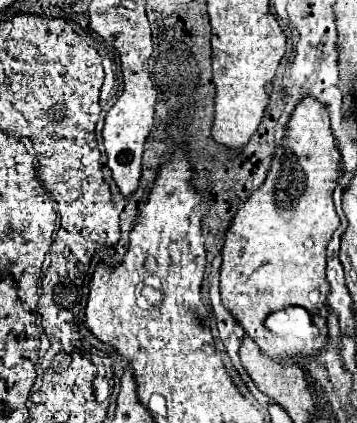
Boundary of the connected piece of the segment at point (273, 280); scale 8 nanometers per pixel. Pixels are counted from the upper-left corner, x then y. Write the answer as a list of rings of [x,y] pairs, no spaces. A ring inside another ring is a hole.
[[[304,99],[292,113],[286,139],[280,143],[280,149],[272,161],[272,167],[264,185],[248,197],[248,201],[236,213],[236,217],[232,219],[226,231],[224,247],[222,247],[222,267],[220,267],[222,305],[230,311],[236,323],[242,325],[244,333],[250,335],[250,339],[254,339],[260,351],[271,358],[280,360],[299,357],[304,363],[305,358],[320,352],[328,343],[326,295],[330,293],[330,287],[326,283],[326,245],[340,223],[332,203],[332,193],[336,187],[334,179],[338,179],[338,171],[340,171],[338,167],[340,167],[340,153],[332,137],[328,113],[318,101]],[[278,293],[286,295],[284,307],[288,309],[278,311],[276,307]],[[270,313],[272,313],[272,333],[264,325],[264,319]]]

